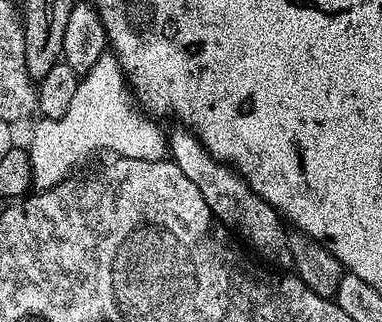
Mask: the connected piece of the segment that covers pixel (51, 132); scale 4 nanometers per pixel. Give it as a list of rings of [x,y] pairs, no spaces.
[[[104,54],[101,58],[97,58],[93,70],[82,73],[73,102],[61,118],[40,119],[38,123],[39,125],[31,132],[29,155],[31,157],[31,182],[39,190],[55,188],[58,184],[64,183],[70,177],[67,176],[70,172],[77,171],[90,156],[95,156],[98,152],[111,152],[107,154],[115,158],[124,156],[142,160],[165,160],[169,156],[168,137],[165,132],[163,136],[162,130],[155,125],[158,123],[144,118],[137,111],[127,82],[127,74],[114,54]]]

